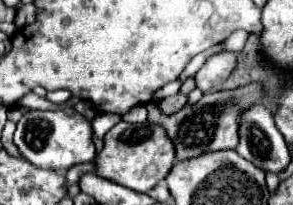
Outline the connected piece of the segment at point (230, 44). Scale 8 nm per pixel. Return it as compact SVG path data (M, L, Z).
M234 31L224 43L224 51L242 51L246 39L248 39L248 31Z

